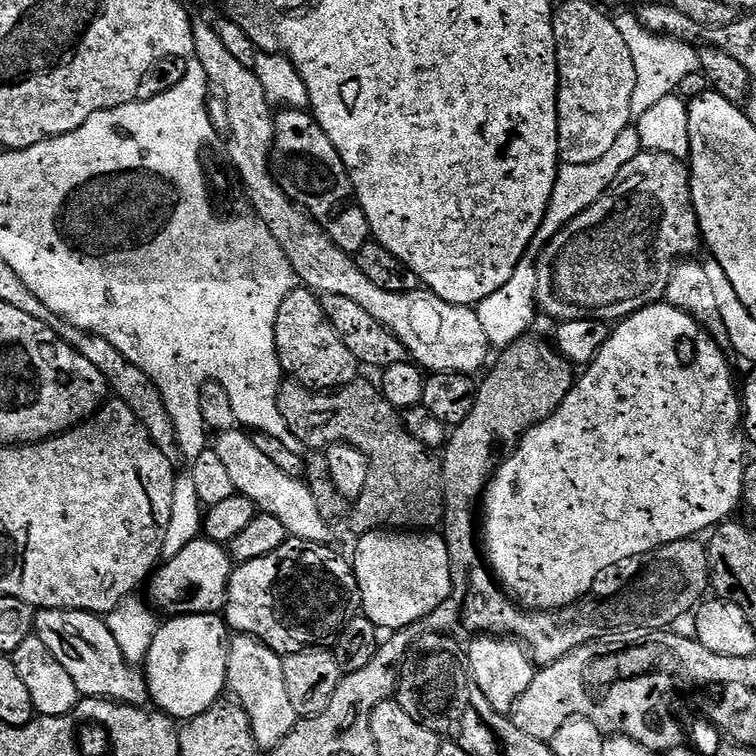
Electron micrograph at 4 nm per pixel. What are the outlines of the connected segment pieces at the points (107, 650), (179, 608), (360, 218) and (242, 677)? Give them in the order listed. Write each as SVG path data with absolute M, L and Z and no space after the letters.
M42 608L34 616L34 634L46 642L46 650L62 662L66 674L74 678L81 697L114 700L117 704L144 706L149 703L148 677L139 667L129 664L114 642L107 623L97 613L69 608Z
M207 538L194 539L178 555L167 557L152 573L151 603L161 613L168 612L164 614L169 617L219 613L228 599L228 583L232 577L233 567L234 561L228 555L225 545L215 544Z
M281 107L275 117L270 171L278 186L294 204L309 212L344 252L355 254L362 250L370 238L366 214L356 201L356 191L338 150L334 150L334 142L326 138L326 130L311 111Z
M243 634L233 635L227 645L227 691L246 710L254 730L257 749L274 749L280 745L282 738L286 738L286 734L290 734L290 730L294 730L298 719L294 705L290 703L290 694L286 691L286 674L282 674L284 656L270 650L270 646L258 638Z

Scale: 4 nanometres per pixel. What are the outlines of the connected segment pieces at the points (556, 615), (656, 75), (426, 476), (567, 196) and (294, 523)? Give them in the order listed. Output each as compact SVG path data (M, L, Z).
M689 538L655 548L643 561L640 577L633 584L626 585L620 596L608 596L605 600L581 598L565 608L553 608L551 612L520 607L500 587L487 567L477 566L468 573L468 589L462 605L463 627L468 627L472 634L515 637L526 645L533 664L537 666L558 662L558 658L568 656L575 648L596 640L671 629L675 620L682 619L688 611L689 615L701 603L703 592L707 593L710 588L708 550L698 541Z
M635 11L617 15L615 21L618 34L622 34L622 42L626 42L630 50L630 58L634 58L636 81L630 110L633 117L639 118L642 114L646 114L646 110L650 110L650 106L662 102L662 98L673 95L679 89L682 78L686 78L686 74L701 71L700 54L691 43L676 40L672 36L661 36L658 32L651 32L644 27Z
M357 378L331 390L313 390L295 382L284 382L277 390L276 401L290 434L294 434L305 449L323 450L329 444L349 444L367 458L366 486L351 505L352 528L356 534L376 529L436 530L441 527L444 519L444 484L440 481L440 465L435 459L432 461L433 453L406 431L397 409L386 402L375 383L367 384L363 378Z
M630 126L626 130L622 130L622 134L618 134L618 142L614 142L614 146L610 146L610 150L606 150L606 154L602 158L598 158L598 162L561 163L560 171L556 173L556 185L552 191L550 206L546 210L542 226L538 226L538 230L534 234L532 248L539 250L546 247L573 218L582 214L582 210L586 210L594 202L598 202L598 198L602 198L602 194L611 186L614 178L618 178L618 170L622 170L622 166L626 166L626 162L633 160L641 150L638 130L635 126Z
M239 427L217 432L214 439L214 451L218 454L219 461L226 466L239 495L250 498L250 502L254 502L260 512L278 518L278 522L286 526L291 539L322 545L329 543L332 528L324 521L324 512L320 509L315 494L304 485L303 479L295 480L290 478L290 474L282 474L282 470L278 470L278 466L274 466L274 462L270 462L270 458L266 458L266 454L262 454L258 446L254 446L252 436Z

